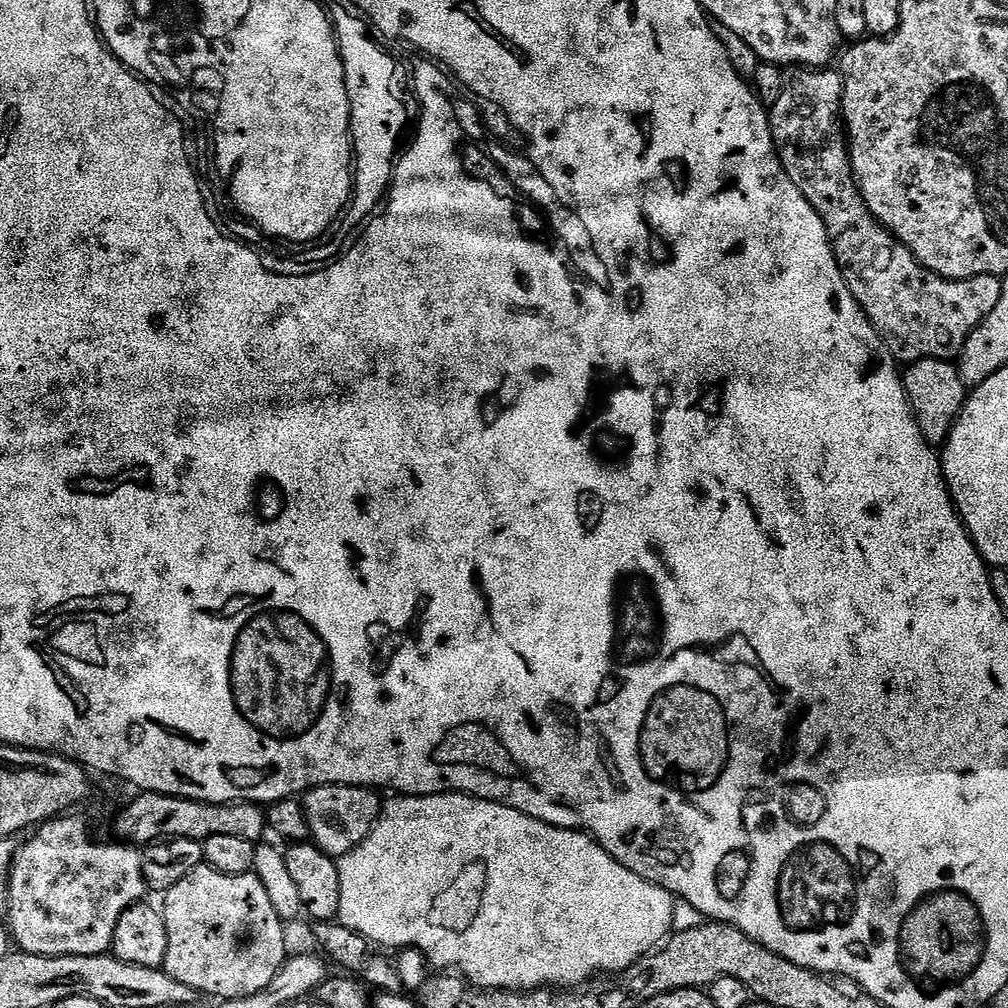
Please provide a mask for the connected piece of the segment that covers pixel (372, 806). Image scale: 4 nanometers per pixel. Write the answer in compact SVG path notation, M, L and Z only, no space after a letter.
M319 784L303 793L304 820L308 823L311 843L322 854L333 858L353 852L370 834L380 818L382 800L370 788L357 788L354 784Z

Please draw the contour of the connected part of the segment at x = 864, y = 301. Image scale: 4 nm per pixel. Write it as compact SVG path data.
M804 70L801 73L801 76L793 80L791 77L785 83L782 98L778 98L770 110L772 140L780 156L780 165L786 170L790 182L802 190L806 202L810 202L822 218L848 288L897 361L902 364L927 359L955 361L964 349L968 335L987 318L994 306L998 306L998 298L1002 298L1001 277L975 276L973 280L947 280L936 272L929 272L905 244L873 218L866 202L860 197L860 185L856 183L852 159L848 157L846 129L840 110L843 79L836 70Z

